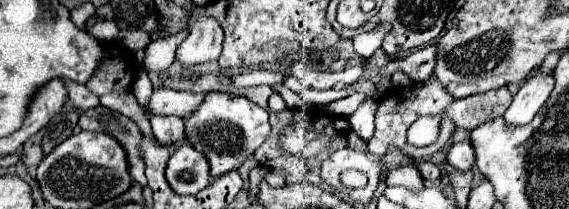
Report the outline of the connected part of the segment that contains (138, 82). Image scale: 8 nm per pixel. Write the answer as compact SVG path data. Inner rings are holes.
M139 69L137 71L137 77L135 77L135 83L133 83L133 95L137 97L137 101L139 101L139 105L143 109L145 109L145 101L149 99L151 93L153 93L153 89L151 89L149 77L147 77L147 73L143 69Z

